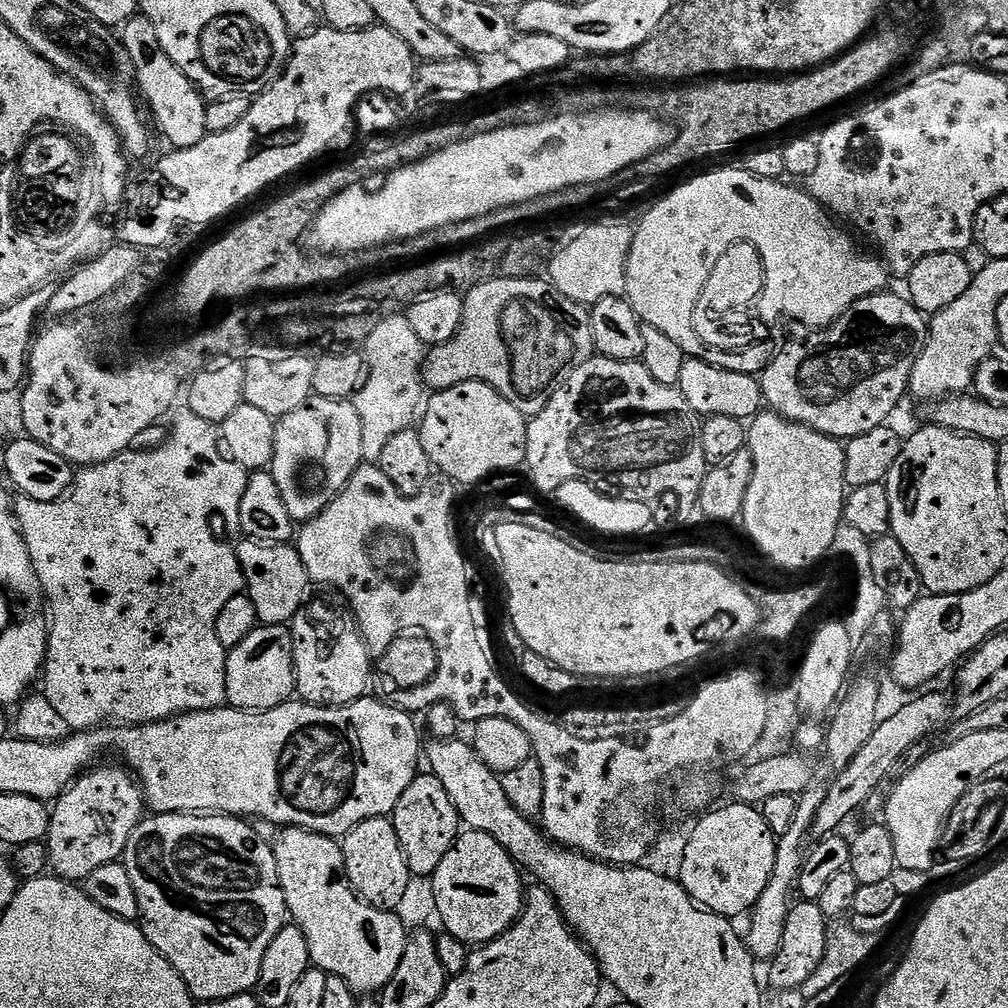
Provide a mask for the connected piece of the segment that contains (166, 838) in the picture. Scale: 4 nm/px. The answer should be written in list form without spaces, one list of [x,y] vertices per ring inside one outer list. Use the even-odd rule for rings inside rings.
[[[165,812],[163,814],[152,814],[147,818],[141,819],[140,825],[134,830],[134,834],[130,834],[130,842],[126,842],[126,850],[122,857],[122,863],[126,866],[126,874],[130,874],[130,883],[134,885],[134,894],[138,894],[138,906],[140,907],[139,925],[144,930],[144,936],[154,946],[154,950],[158,950],[158,954],[162,954],[166,958],[166,962],[170,962],[170,966],[174,966],[174,970],[178,970],[178,974],[182,978],[182,982],[186,982],[186,986],[190,990],[192,999],[197,1002],[205,1000],[225,1000],[231,996],[243,996],[251,993],[258,982],[258,974],[262,970],[262,958],[266,958],[266,950],[270,950],[270,942],[274,942],[274,938],[280,931],[285,928],[286,921],[289,919],[288,907],[286,906],[286,898],[282,894],[282,886],[278,878],[278,862],[276,861],[276,853],[273,845],[262,842],[262,838],[258,838],[258,834],[254,834],[251,823],[247,819],[239,816],[222,816],[219,814],[189,814],[187,812]]]

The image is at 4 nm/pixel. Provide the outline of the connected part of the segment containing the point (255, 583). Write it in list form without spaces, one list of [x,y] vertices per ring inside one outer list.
[[[241,539],[241,544],[235,545],[236,556],[240,560],[240,569],[244,575],[244,587],[246,595],[250,598],[250,602],[254,602],[254,610],[256,611],[256,619],[261,625],[265,624],[282,624],[291,625],[294,617],[298,614],[298,610],[304,607],[308,588],[310,589],[310,581],[308,579],[308,571],[302,562],[302,558],[298,554],[298,550],[291,544],[261,544],[259,540]]]

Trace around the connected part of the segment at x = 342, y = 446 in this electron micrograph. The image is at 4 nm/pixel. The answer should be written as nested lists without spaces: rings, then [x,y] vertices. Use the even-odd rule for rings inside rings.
[[[313,395],[298,410],[279,417],[276,420],[274,434],[274,458],[270,471],[274,482],[278,482],[278,490],[282,494],[282,502],[286,502],[286,510],[290,510],[290,518],[294,522],[313,520],[350,482],[350,478],[365,463],[362,454],[362,422],[358,418],[358,410],[351,399],[331,400]]]

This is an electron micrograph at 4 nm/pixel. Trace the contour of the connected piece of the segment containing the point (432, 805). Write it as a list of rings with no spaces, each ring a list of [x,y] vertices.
[[[418,774],[410,786],[406,786],[406,794],[398,798],[398,806],[391,814],[391,822],[398,834],[398,842],[402,846],[402,854],[406,858],[406,866],[413,877],[431,878],[442,863],[442,858],[456,844],[456,837],[462,831],[460,815],[450,802],[450,794],[442,787],[442,782],[430,774]]]

